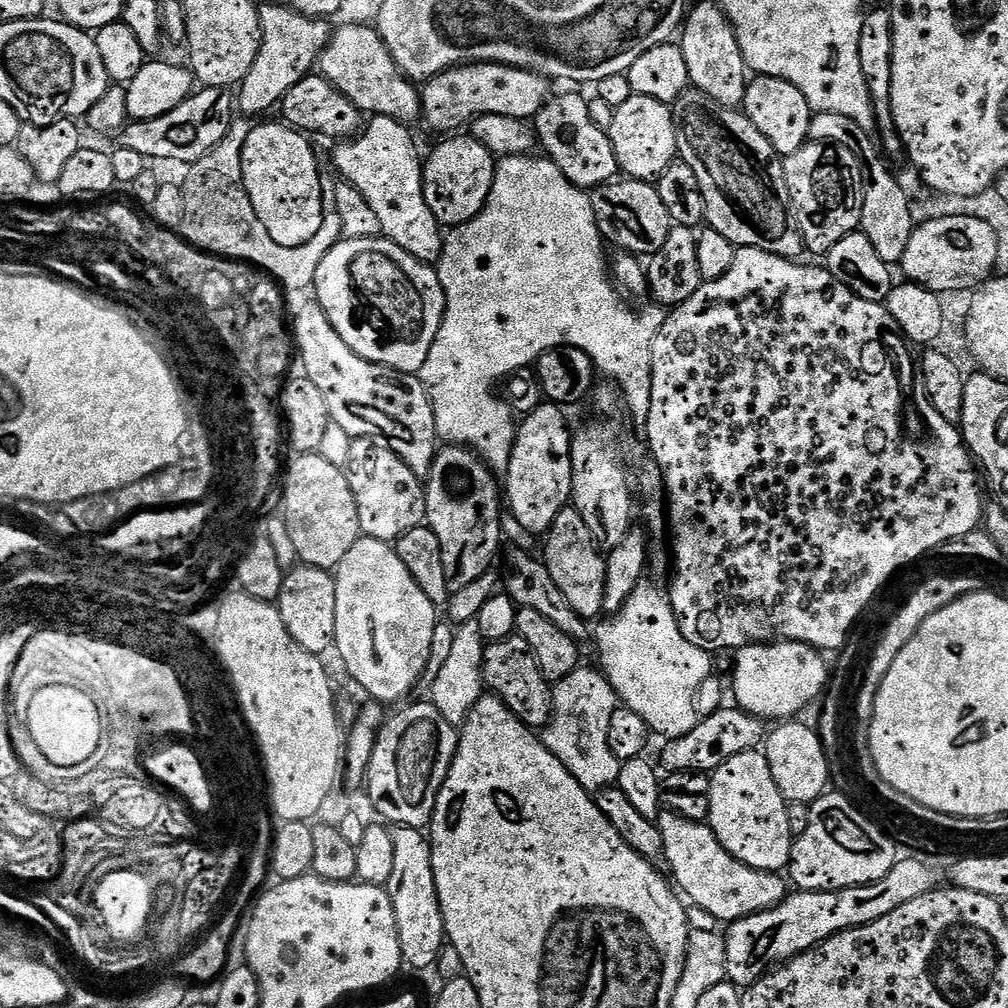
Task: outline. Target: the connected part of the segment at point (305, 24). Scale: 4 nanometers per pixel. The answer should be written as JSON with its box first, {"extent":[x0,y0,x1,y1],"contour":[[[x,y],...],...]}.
{"extent":[238,2,330,118],"contour":[[[279,2],[259,5],[260,49],[258,58],[238,88],[238,108],[245,117],[260,118],[263,112],[279,105],[284,95],[302,78],[306,78],[317,67],[320,55],[330,39],[329,21],[314,16],[303,16],[293,8],[284,8]]]}

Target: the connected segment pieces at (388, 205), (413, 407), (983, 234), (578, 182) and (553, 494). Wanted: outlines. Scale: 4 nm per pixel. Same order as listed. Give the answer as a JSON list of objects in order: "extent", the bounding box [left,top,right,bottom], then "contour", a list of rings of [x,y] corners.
[{"extent":[335,116,444,265],"contour":[[[372,116],[369,121],[355,138],[335,145],[336,168],[370,202],[374,214],[378,214],[381,233],[387,239],[423,264],[435,265],[444,252],[444,240],[440,237],[441,224],[430,214],[430,206],[426,206],[422,152],[420,156],[408,133],[409,125],[385,116]]]},{"extent":[296,304,438,478],"contour":[[[309,304],[309,308],[302,309],[296,316],[296,348],[304,363],[303,375],[314,382],[322,398],[326,398],[329,421],[335,427],[337,424],[348,438],[370,438],[382,442],[382,446],[390,446],[416,476],[427,478],[436,460],[438,437],[433,406],[419,375],[372,364],[354,354],[354,350],[342,342],[338,330],[334,330],[319,304]]]},{"extent":[902,216,998,292],"contour":[[[947,216],[923,221],[913,227],[910,246],[902,261],[909,281],[929,288],[931,292],[964,292],[975,289],[997,271],[998,238],[982,218]]]},{"extent":[534,90,620,190],"contour":[[[568,90],[565,96],[549,99],[543,110],[534,118],[534,127],[538,144],[566,174],[566,178],[575,188],[591,190],[617,179],[620,163],[616,161],[614,146],[610,142],[607,131],[598,127],[594,118],[590,118],[588,100],[580,97],[576,90]]]},{"extent":[502,402,574,533],"contour":[[[545,402],[538,406],[538,410],[527,413],[519,421],[516,429],[516,441],[510,454],[507,473],[502,480],[502,492],[506,497],[507,511],[525,533],[547,533],[552,527],[554,518],[558,518],[563,508],[569,507],[572,499],[572,437],[574,432],[573,429],[568,429],[568,420],[564,417],[564,412],[565,409],[561,405]]]}]

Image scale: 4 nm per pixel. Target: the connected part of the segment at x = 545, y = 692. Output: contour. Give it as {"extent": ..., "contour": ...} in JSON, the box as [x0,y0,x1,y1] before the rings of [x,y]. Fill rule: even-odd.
{"extent":[484,634,553,730],"contour":[[[518,634],[491,641],[484,649],[484,683],[503,704],[533,730],[540,730],[552,718],[553,685],[542,674],[536,655]]]}

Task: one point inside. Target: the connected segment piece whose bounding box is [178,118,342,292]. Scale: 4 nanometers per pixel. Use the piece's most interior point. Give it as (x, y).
(219, 217)

